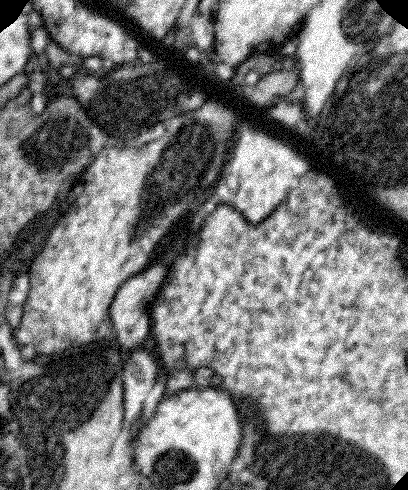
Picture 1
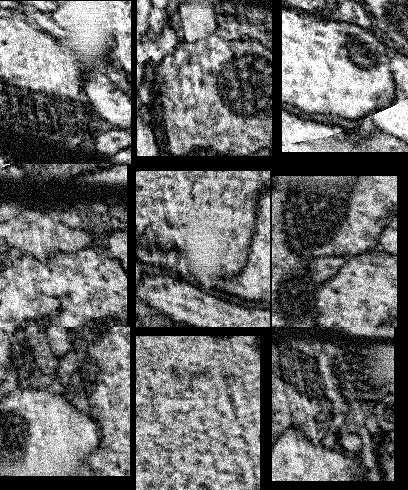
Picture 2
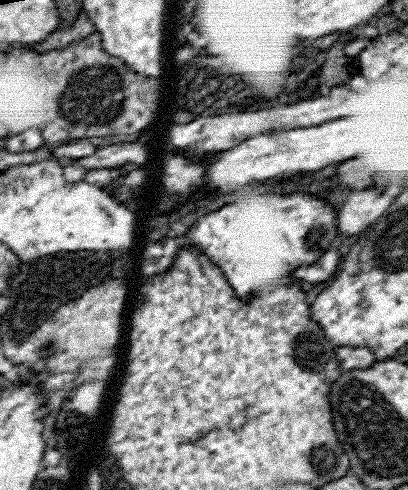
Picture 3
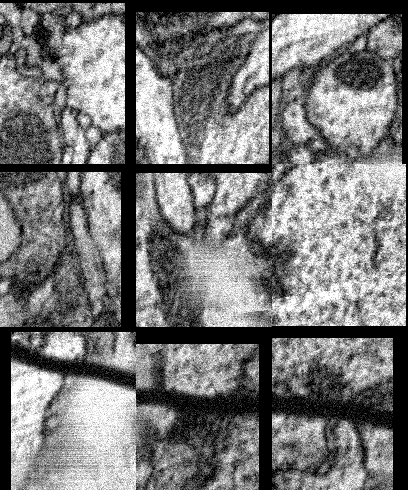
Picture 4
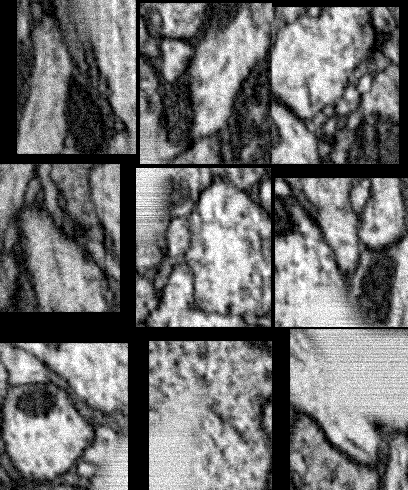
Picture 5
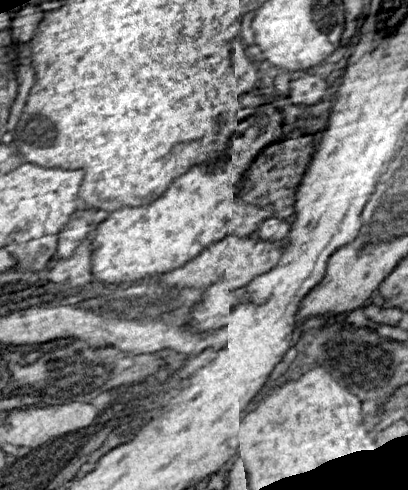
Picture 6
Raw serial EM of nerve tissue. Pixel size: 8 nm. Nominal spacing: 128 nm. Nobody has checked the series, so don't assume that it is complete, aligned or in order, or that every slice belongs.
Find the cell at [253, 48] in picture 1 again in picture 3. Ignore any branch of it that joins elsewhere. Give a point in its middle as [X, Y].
[396, 58]

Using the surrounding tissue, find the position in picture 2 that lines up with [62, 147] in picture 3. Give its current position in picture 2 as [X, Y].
[233, 17]

